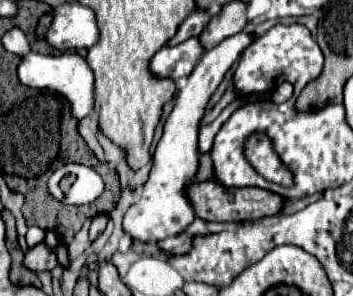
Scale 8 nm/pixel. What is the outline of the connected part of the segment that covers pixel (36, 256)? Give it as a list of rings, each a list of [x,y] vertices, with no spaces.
[[[45,243],[29,249],[23,257],[23,267],[27,267],[29,271],[33,273],[39,273],[39,271],[51,271],[53,267],[57,265],[57,255],[51,253]]]

